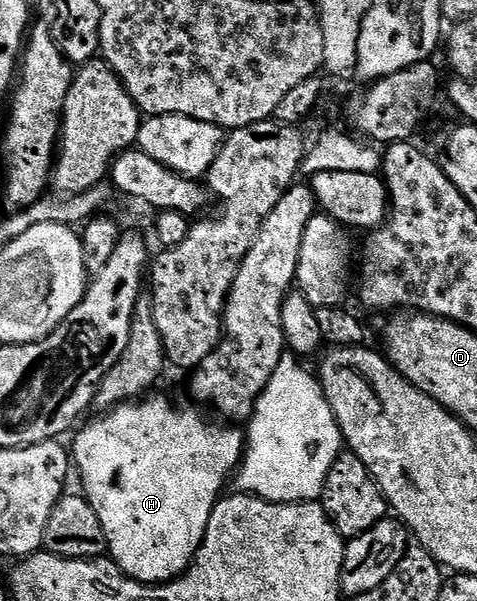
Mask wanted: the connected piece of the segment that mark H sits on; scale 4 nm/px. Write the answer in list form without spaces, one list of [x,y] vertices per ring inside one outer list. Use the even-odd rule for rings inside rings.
[[[151,397],[125,402],[89,423],[75,438],[73,466],[79,469],[82,493],[101,520],[111,561],[133,580],[158,584],[173,581],[194,562],[209,516],[224,493],[223,485],[242,463],[245,434],[234,430],[234,425],[210,422],[195,410],[175,410],[167,398]]]

